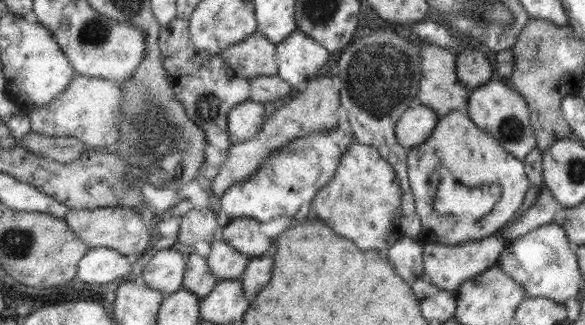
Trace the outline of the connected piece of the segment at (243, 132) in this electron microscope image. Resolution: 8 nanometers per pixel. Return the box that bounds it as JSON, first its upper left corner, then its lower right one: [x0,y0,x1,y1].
[228,101,266,143]

